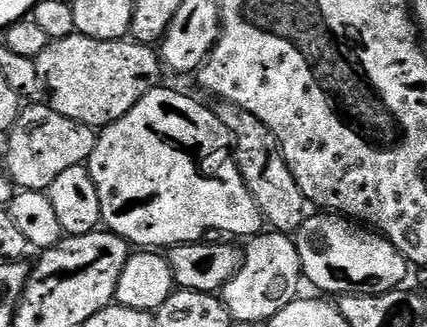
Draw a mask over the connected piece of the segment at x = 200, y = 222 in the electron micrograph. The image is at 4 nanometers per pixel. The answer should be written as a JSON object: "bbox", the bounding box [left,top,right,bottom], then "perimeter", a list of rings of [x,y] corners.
{"bbox":[87,85,262,249],"perimeter":[[[158,85],[146,93],[126,115],[119,117],[119,121],[115,121],[110,127],[104,128],[98,134],[97,144],[91,153],[87,166],[91,173],[91,181],[95,181],[95,189],[99,193],[102,224],[113,234],[123,237],[134,248],[168,249],[178,247],[180,243],[200,243],[201,238],[209,229],[219,229],[225,237],[233,237],[231,235],[252,237],[262,234],[261,210],[255,205],[253,194],[247,189],[247,185],[237,168],[237,163],[233,160],[229,131],[223,125],[223,121],[219,121],[219,117],[214,113],[212,106],[206,105],[204,107],[199,100],[192,99],[191,96],[184,95],[181,91],[168,91],[165,85]]]}

